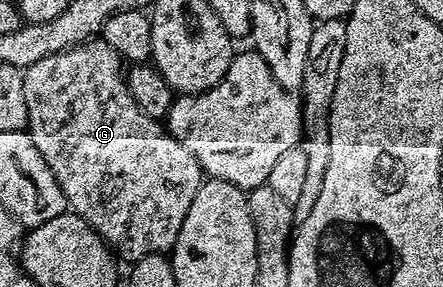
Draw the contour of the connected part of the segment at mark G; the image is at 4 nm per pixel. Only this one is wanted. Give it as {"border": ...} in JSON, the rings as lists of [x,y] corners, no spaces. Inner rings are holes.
{"border":[[[93,38],[93,46],[88,46],[86,42],[75,44],[71,47],[75,54],[67,54],[67,60],[51,60],[50,58],[41,58],[37,62],[37,76],[23,76],[23,86],[25,88],[25,106],[27,107],[27,127],[26,131],[30,132],[37,150],[41,150],[41,158],[49,162],[49,170],[53,170],[53,178],[57,178],[57,186],[67,199],[67,207],[70,211],[75,212],[95,231],[108,248],[119,252],[127,259],[127,262],[134,262],[154,256],[156,254],[170,253],[171,248],[177,242],[177,234],[181,230],[181,222],[185,222],[185,214],[189,214],[189,206],[197,194],[197,190],[203,185],[205,173],[202,166],[197,162],[177,138],[173,138],[171,133],[160,121],[149,118],[133,102],[133,94],[129,94],[127,81],[125,79],[125,61],[122,56],[113,50],[102,38]]]}

